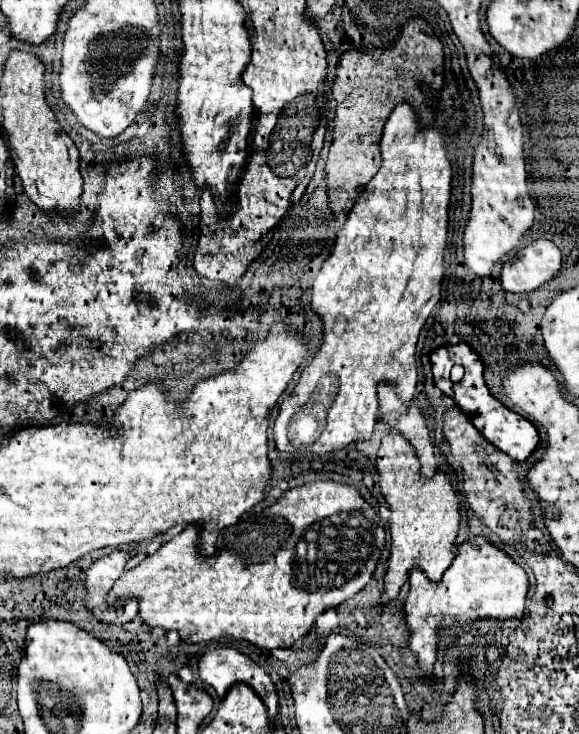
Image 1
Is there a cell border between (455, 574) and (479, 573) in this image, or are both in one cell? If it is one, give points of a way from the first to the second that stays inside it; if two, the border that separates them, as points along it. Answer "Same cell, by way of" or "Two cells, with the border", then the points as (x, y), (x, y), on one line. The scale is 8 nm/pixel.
Same cell, by way of (456, 573)

